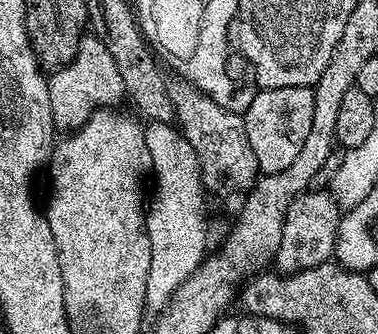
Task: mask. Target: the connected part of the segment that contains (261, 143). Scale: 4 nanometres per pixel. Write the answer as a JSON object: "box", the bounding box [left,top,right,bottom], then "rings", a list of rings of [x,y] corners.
{"box":[243,86,315,176],"rings":[[[307,86],[258,89],[256,93],[249,98],[249,107],[243,112],[245,131],[247,140],[251,140],[251,152],[255,152],[258,171],[272,176],[283,172],[283,168],[295,160],[299,148],[303,148],[303,140],[307,140],[307,132],[311,132],[315,100],[312,89]]]}

